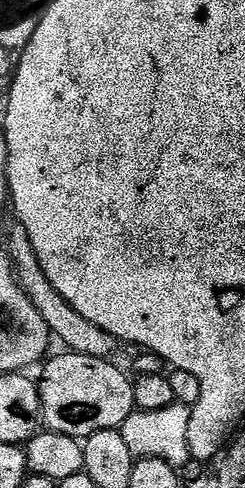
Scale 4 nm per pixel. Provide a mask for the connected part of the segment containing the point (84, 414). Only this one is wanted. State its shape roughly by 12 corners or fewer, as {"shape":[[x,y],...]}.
{"shape":[[52,355],[43,426],[81,441],[137,410],[111,358]]}

